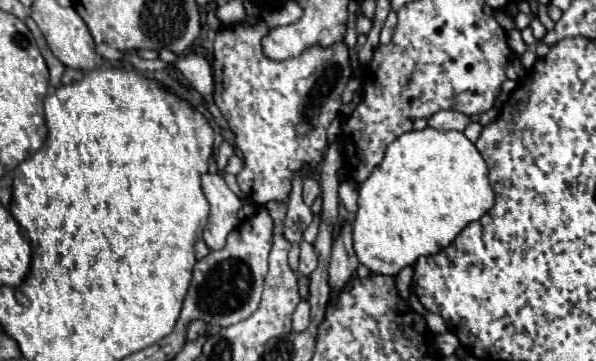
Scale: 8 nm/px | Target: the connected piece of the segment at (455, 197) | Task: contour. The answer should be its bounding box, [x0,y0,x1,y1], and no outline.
[353,127,495,275]

